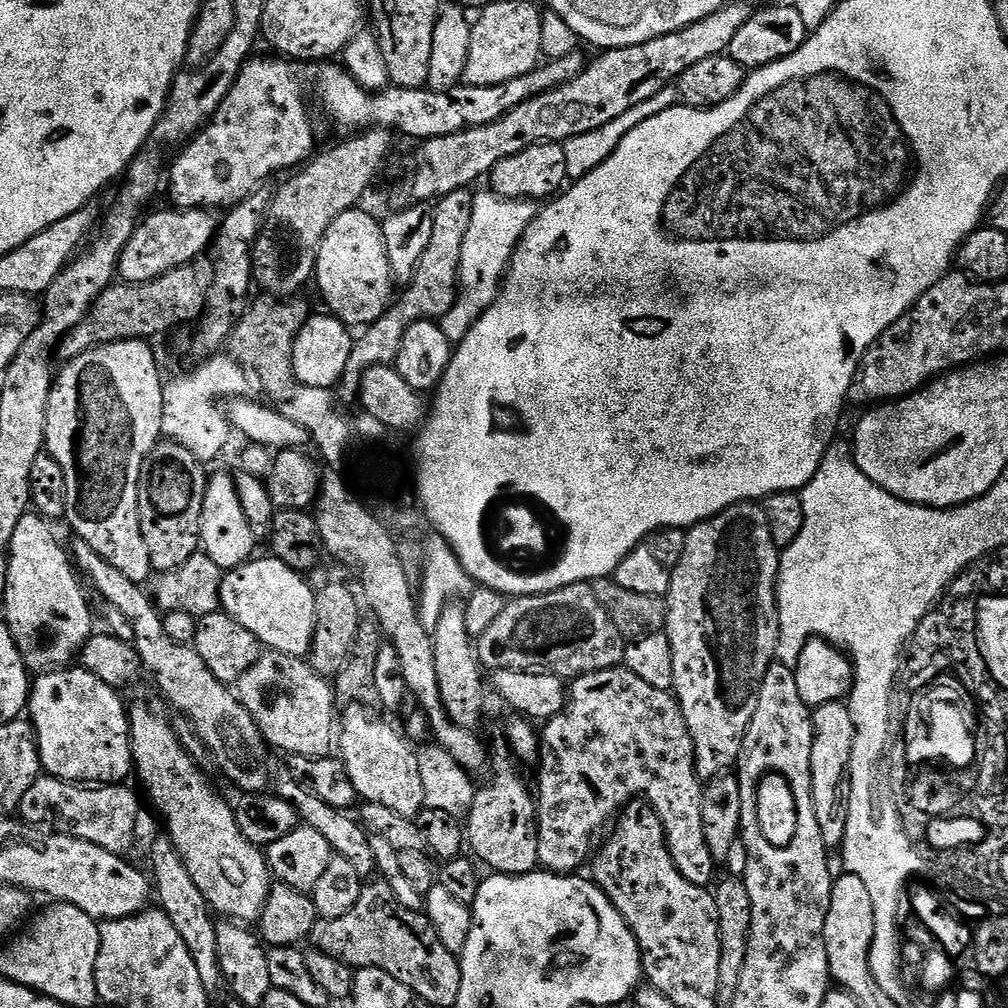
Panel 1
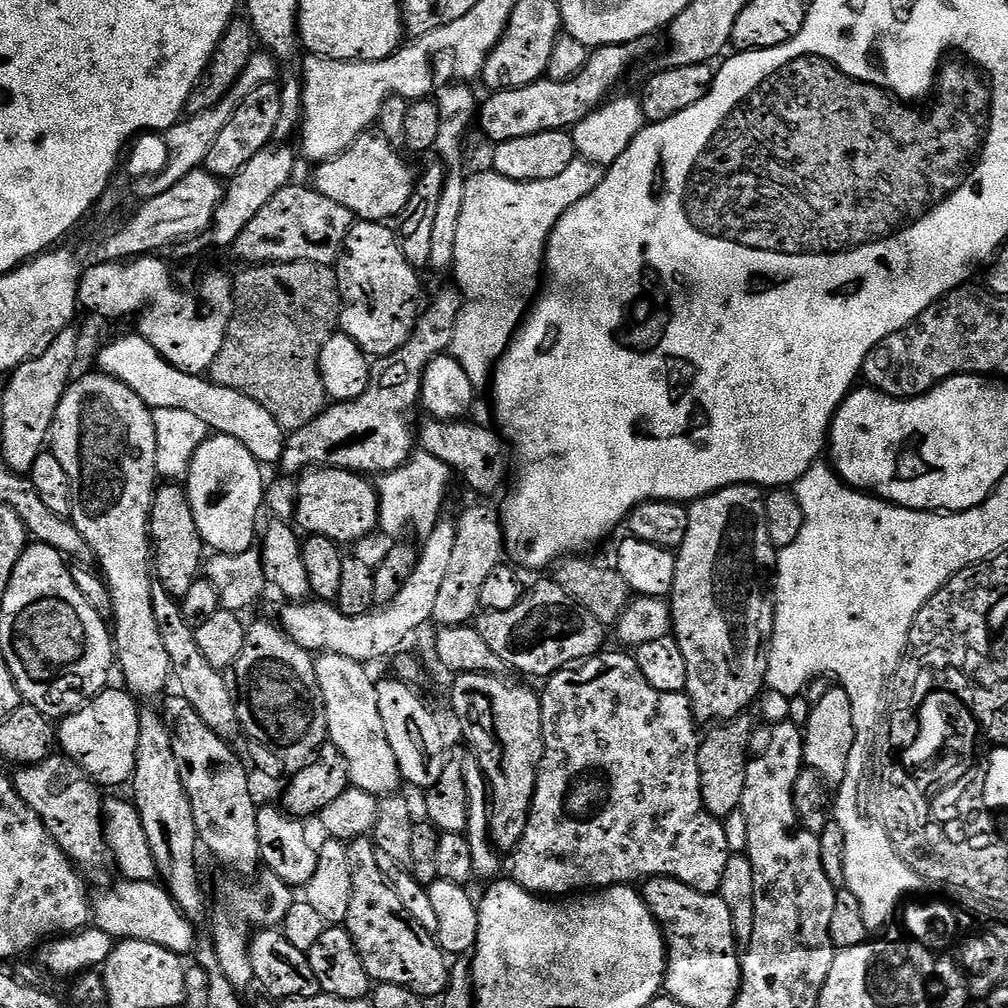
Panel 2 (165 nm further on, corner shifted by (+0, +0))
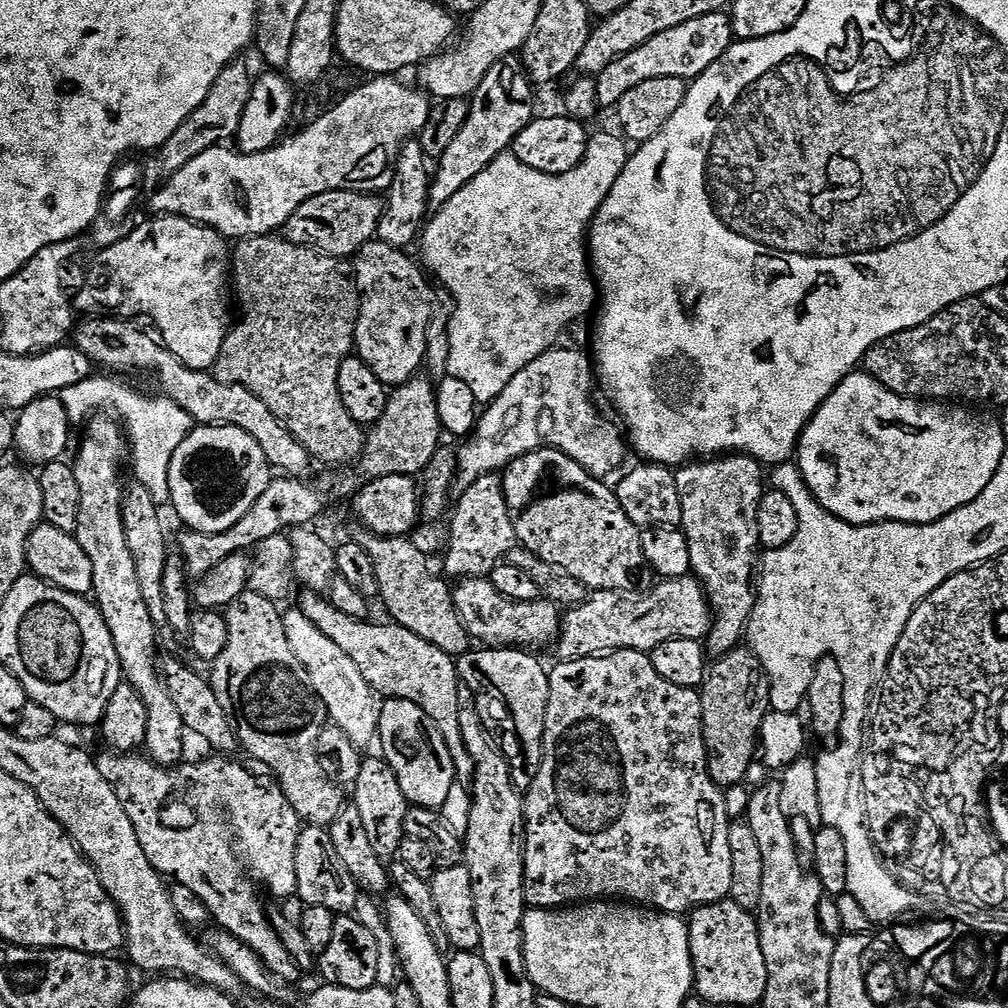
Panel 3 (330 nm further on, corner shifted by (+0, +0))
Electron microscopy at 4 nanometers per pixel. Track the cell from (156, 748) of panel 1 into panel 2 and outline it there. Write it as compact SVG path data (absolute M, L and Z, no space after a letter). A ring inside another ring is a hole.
M264 870L259 873L251 882L236 882L240 884L228 884L224 888L224 904L228 907L228 916L220 916L212 924L212 937L210 943L212 949L218 954L218 964L222 966L223 976L229 979L230 984L237 990L253 987L256 984L254 966L250 962L251 946L250 937L254 930L275 929L283 925L286 914L290 911L290 906L294 903L293 885L287 884L278 874Z

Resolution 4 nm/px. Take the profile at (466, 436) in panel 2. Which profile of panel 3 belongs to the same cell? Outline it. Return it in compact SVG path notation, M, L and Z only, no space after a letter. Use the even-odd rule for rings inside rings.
M539 448L538 450L534 450L530 454L522 454L522 458L514 458L510 463L508 463L508 467L503 469L502 479L504 482L504 497L506 498L506 506L508 507L508 513L510 514L510 518L514 522L514 530L516 531L516 538L519 544L519 547L525 548L526 550L530 550L534 553L538 558L542 558L542 562L550 562L554 566L558 566L562 570L566 570L566 574L570 574L575 578L578 582L582 582L585 586L585 589L595 590L598 592L623 592L627 593L629 591L628 587L632 584L632 579L635 578L636 575L639 574L640 571L645 571L646 565L644 562L644 555L642 554L642 550L640 549L640 533L641 529L637 528L634 522L630 522L630 518L626 518L626 510L622 510L622 506L618 502L618 498L616 497L615 491L611 487L607 488L605 481L603 479L597 478L589 474L589 472L585 472L582 466L578 466L578 462L574 462L574 458L570 458L566 454L562 454L558 450L554 450L553 448Z

